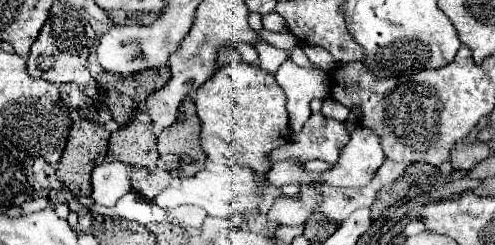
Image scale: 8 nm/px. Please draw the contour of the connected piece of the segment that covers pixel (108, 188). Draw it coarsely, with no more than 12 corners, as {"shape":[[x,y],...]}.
{"shape":[[100,163],[92,173],[92,199],[114,207],[130,191],[124,163]]}

